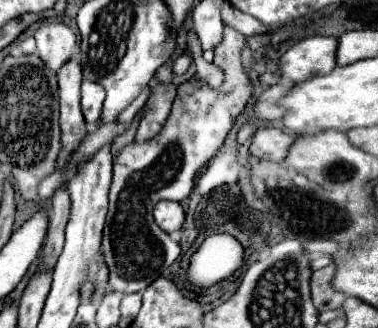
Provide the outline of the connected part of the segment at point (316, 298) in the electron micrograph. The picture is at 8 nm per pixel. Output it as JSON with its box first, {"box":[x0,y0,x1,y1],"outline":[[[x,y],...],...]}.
{"box":[311,265,345,311],"outline":[[[327,265],[319,271],[313,271],[311,275],[311,299],[313,305],[319,311],[327,311],[327,309],[337,309],[345,303],[345,295],[339,291],[331,291],[331,275],[335,273],[333,265]]]}

